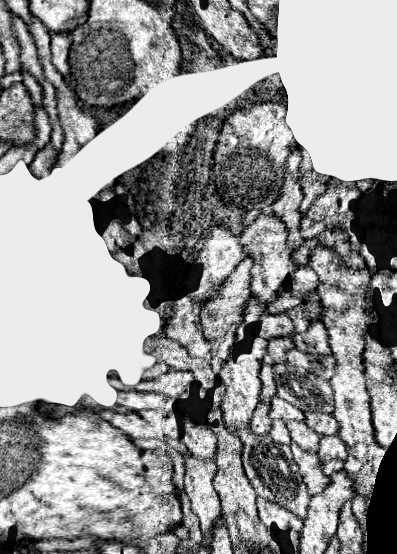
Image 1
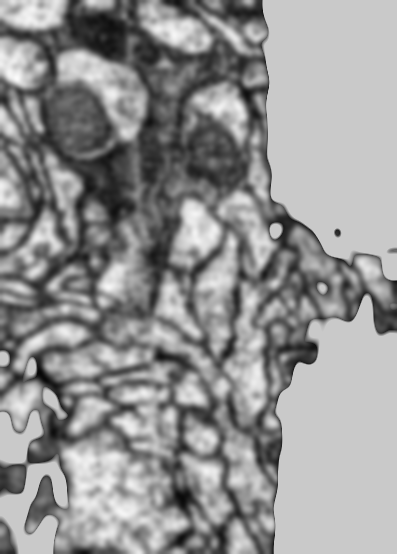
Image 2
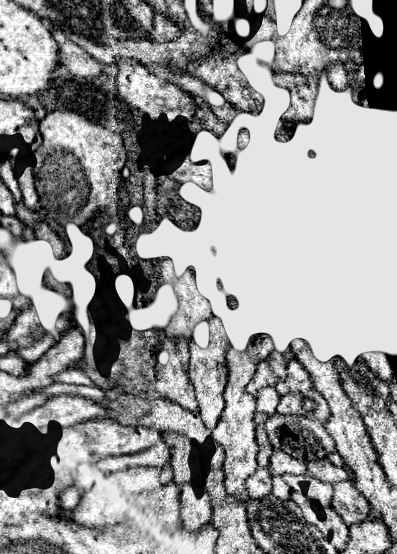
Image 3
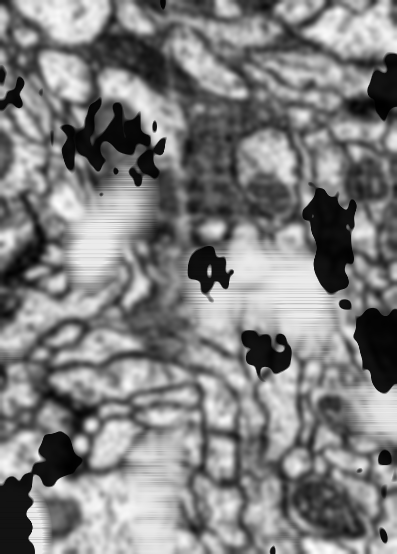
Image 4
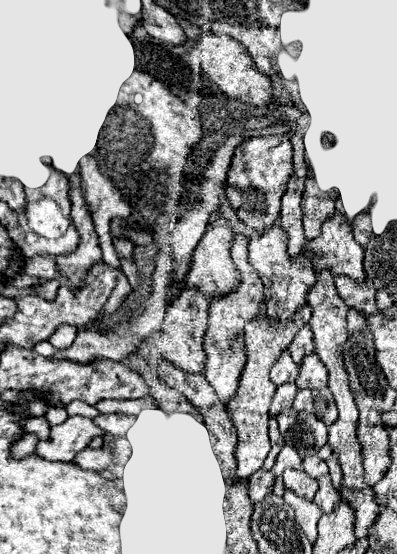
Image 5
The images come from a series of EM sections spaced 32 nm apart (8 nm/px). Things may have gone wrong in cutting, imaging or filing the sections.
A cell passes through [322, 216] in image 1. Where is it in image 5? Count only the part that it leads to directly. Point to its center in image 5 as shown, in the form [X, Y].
[336, 249]

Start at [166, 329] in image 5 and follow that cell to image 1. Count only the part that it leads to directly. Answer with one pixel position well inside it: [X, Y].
[185, 325]

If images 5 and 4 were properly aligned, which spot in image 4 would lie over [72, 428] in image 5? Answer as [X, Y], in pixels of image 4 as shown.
[110, 433]

